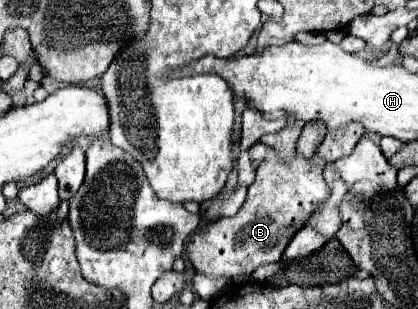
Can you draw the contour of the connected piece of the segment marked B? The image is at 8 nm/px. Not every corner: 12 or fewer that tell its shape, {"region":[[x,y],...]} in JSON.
{"region":[[276,150],[232,218],[192,236],[198,274],[278,262],[326,200],[322,170]]}

